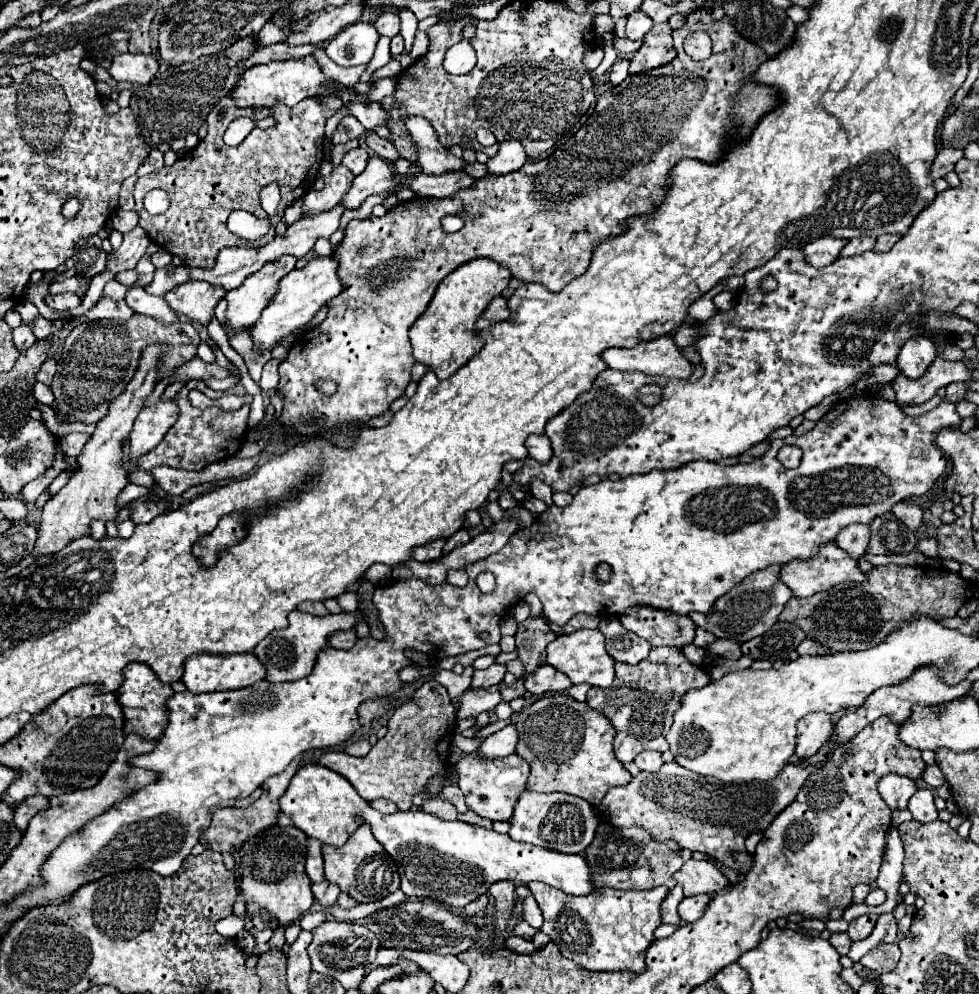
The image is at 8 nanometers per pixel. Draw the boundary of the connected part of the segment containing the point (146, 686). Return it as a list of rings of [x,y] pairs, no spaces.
[[[128,663],[124,669],[124,677],[126,681],[122,683],[122,687],[118,689],[118,697],[120,697],[120,705],[124,709],[126,715],[126,723],[124,723],[124,733],[136,733],[148,739],[158,739],[166,725],[168,725],[168,699],[174,695],[174,689],[166,683],[162,683],[160,679],[156,679],[156,673],[146,665],[146,663]]]

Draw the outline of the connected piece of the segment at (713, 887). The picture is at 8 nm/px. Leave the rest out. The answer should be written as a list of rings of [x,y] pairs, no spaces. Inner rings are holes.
[[[686,861],[674,879],[684,887],[684,895],[716,893],[726,889],[728,879],[708,861]]]

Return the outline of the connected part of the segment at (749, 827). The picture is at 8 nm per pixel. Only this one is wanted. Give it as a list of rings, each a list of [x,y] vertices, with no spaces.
[[[798,759],[794,763],[788,763],[772,781],[766,781],[766,783],[760,783],[760,781],[720,783],[712,777],[700,777],[700,775],[680,767],[674,761],[664,763],[660,767],[660,771],[656,771],[656,773],[640,771],[636,777],[632,777],[632,781],[628,785],[612,787],[606,793],[606,797],[602,799],[599,813],[604,821],[616,828],[640,827],[640,829],[646,829],[652,835],[652,839],[656,839],[656,841],[674,841],[674,843],[678,843],[680,849],[690,849],[690,851],[700,851],[700,853],[712,855],[712,857],[720,859],[722,863],[726,863],[728,867],[748,873],[752,867],[752,855],[746,851],[744,839],[754,831],[766,829],[778,817],[778,813],[782,813],[794,801],[796,793],[804,785],[808,773],[814,771],[814,767],[818,767],[818,765],[798,767],[796,763],[798,763]]]

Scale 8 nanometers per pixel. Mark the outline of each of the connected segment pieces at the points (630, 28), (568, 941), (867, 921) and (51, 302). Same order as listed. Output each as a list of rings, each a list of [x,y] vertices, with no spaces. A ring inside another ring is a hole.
[[[634,11],[630,17],[628,17],[628,23],[626,23],[626,37],[628,39],[642,39],[648,31],[652,29],[652,23],[650,23],[650,17],[642,11]]]
[[[532,883],[528,889],[534,893],[538,907],[544,915],[544,931],[556,943],[564,957],[576,961],[590,971],[634,971],[646,969],[644,955],[654,941],[654,929],[660,921],[660,903],[668,889],[654,887],[650,891],[620,891],[600,887],[588,897],[568,897],[548,885]]]
[[[872,913],[870,915],[862,915],[862,917],[854,919],[854,921],[850,921],[850,927],[848,927],[850,939],[852,941],[860,941],[860,939],[868,937],[872,933],[876,921],[878,921],[878,915],[872,915]]]
[[[60,293],[60,295],[46,295],[46,305],[50,309],[58,309],[58,311],[64,311],[64,309],[70,309],[70,307],[76,307],[80,305],[80,297],[76,293]]]

